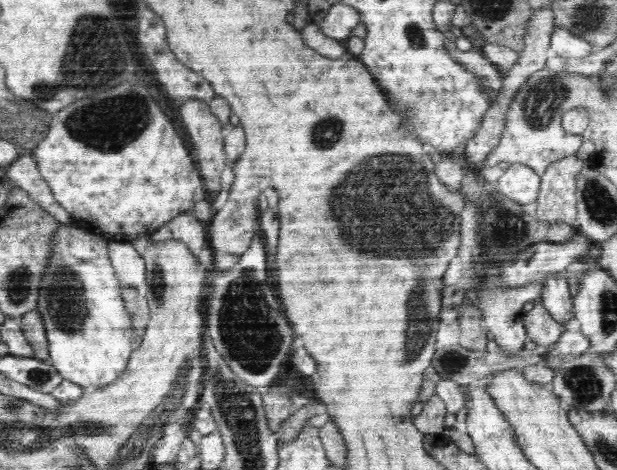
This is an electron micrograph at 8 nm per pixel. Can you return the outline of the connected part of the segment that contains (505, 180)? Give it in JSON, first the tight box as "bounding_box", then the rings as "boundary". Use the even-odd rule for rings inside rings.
{"bounding_box":[496,164,541,205],"boundary":[[[514,164],[504,170],[503,174],[496,185],[504,197],[521,205],[538,199],[541,177],[534,169],[524,164]]]}

